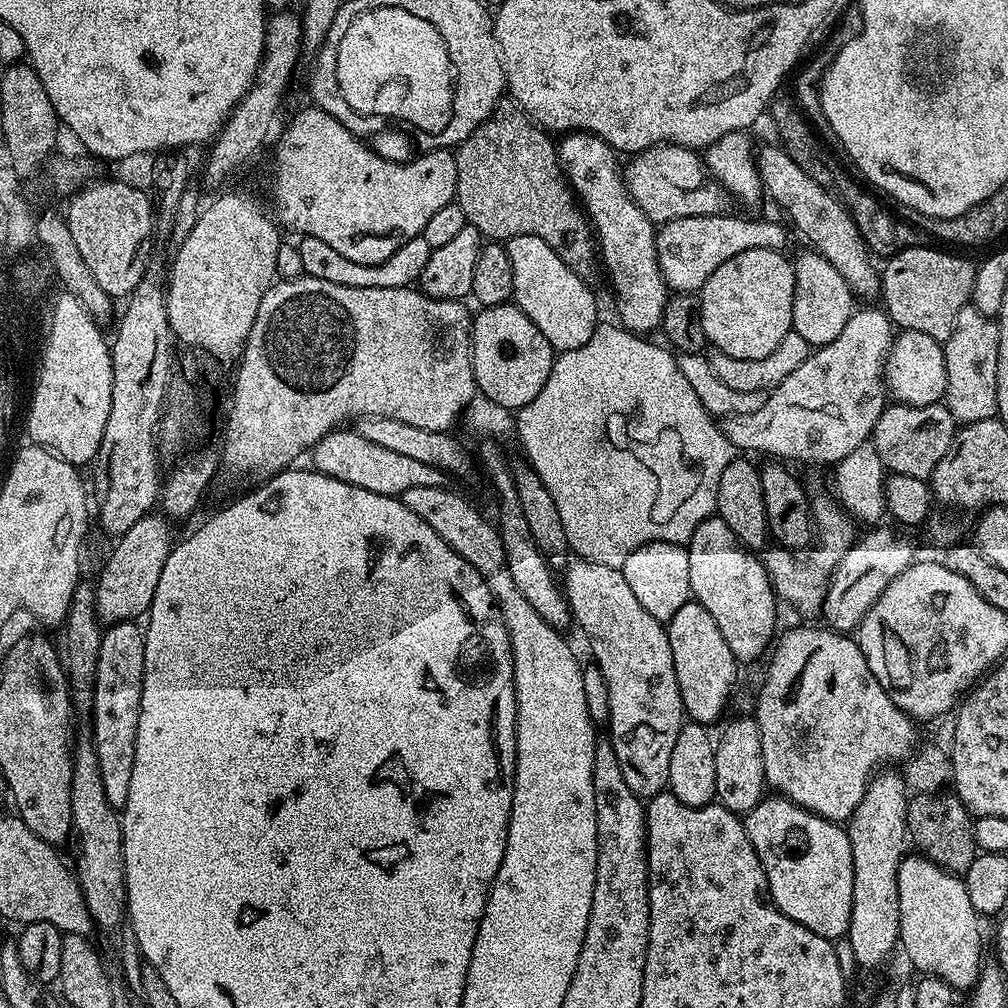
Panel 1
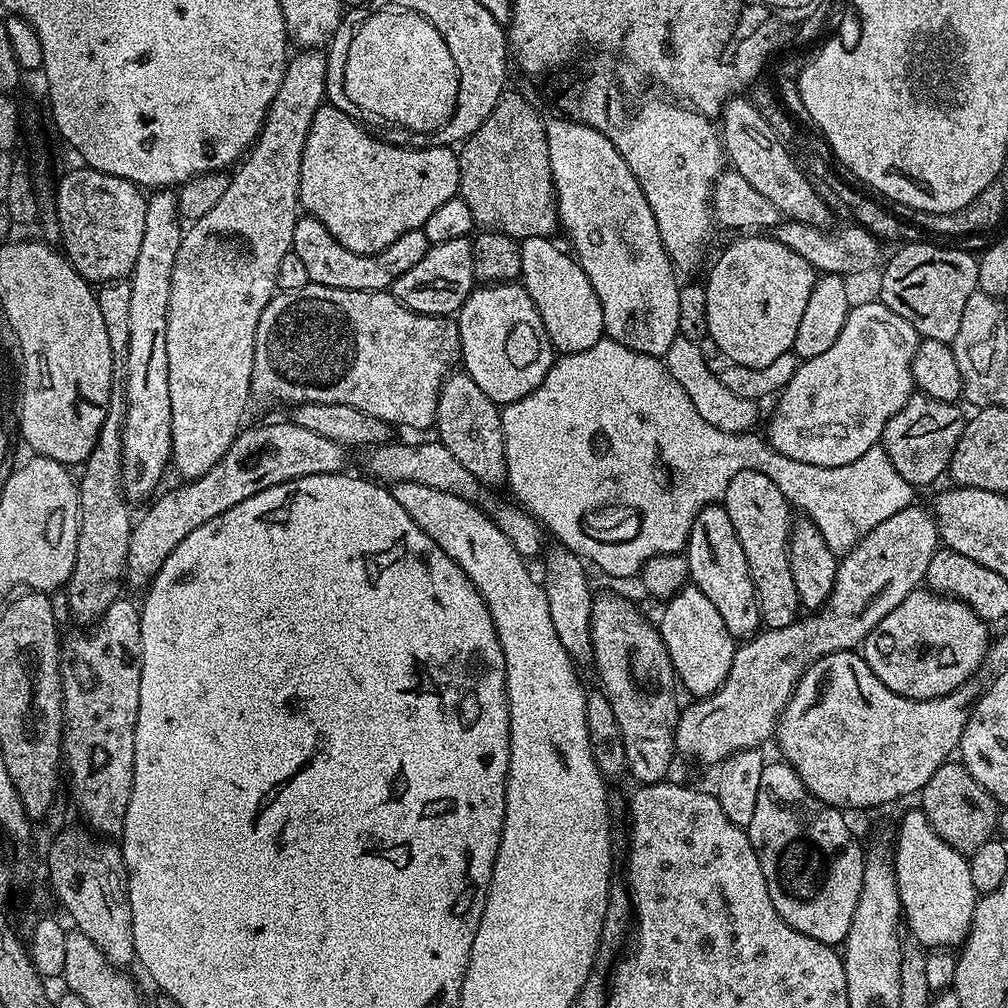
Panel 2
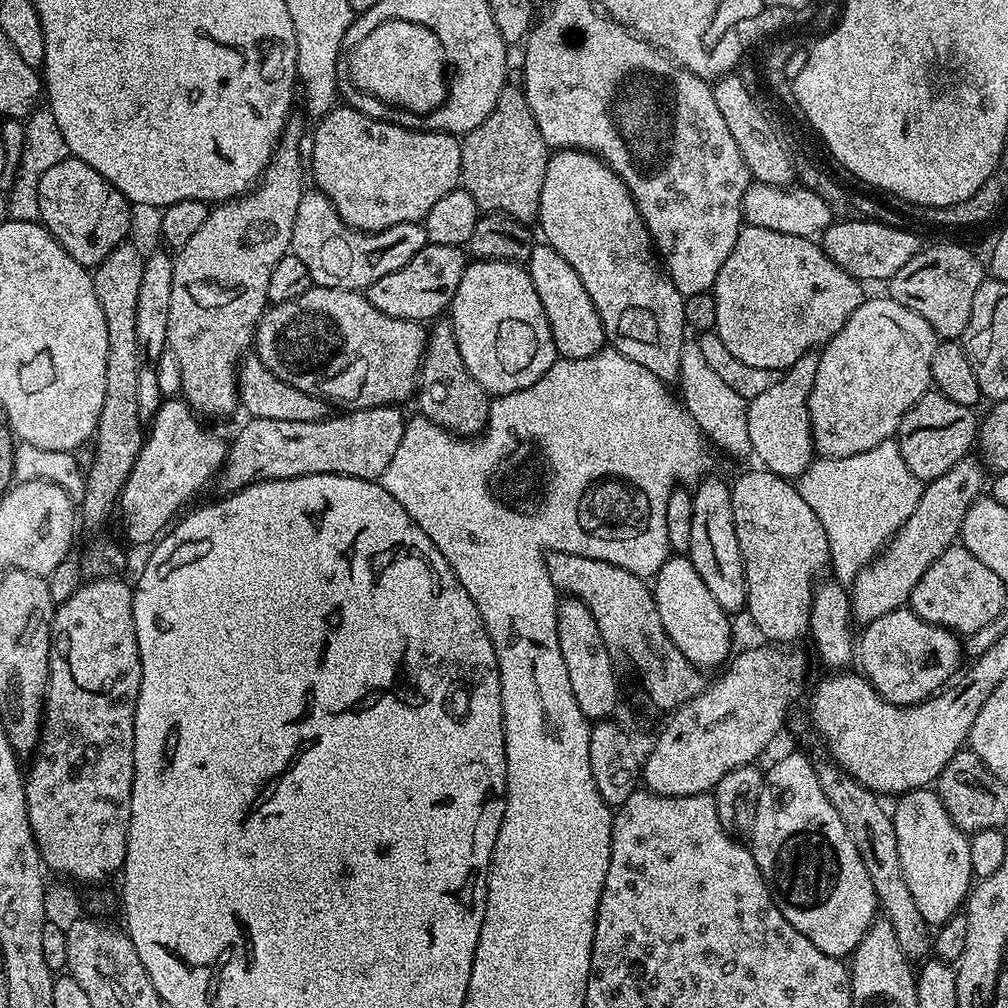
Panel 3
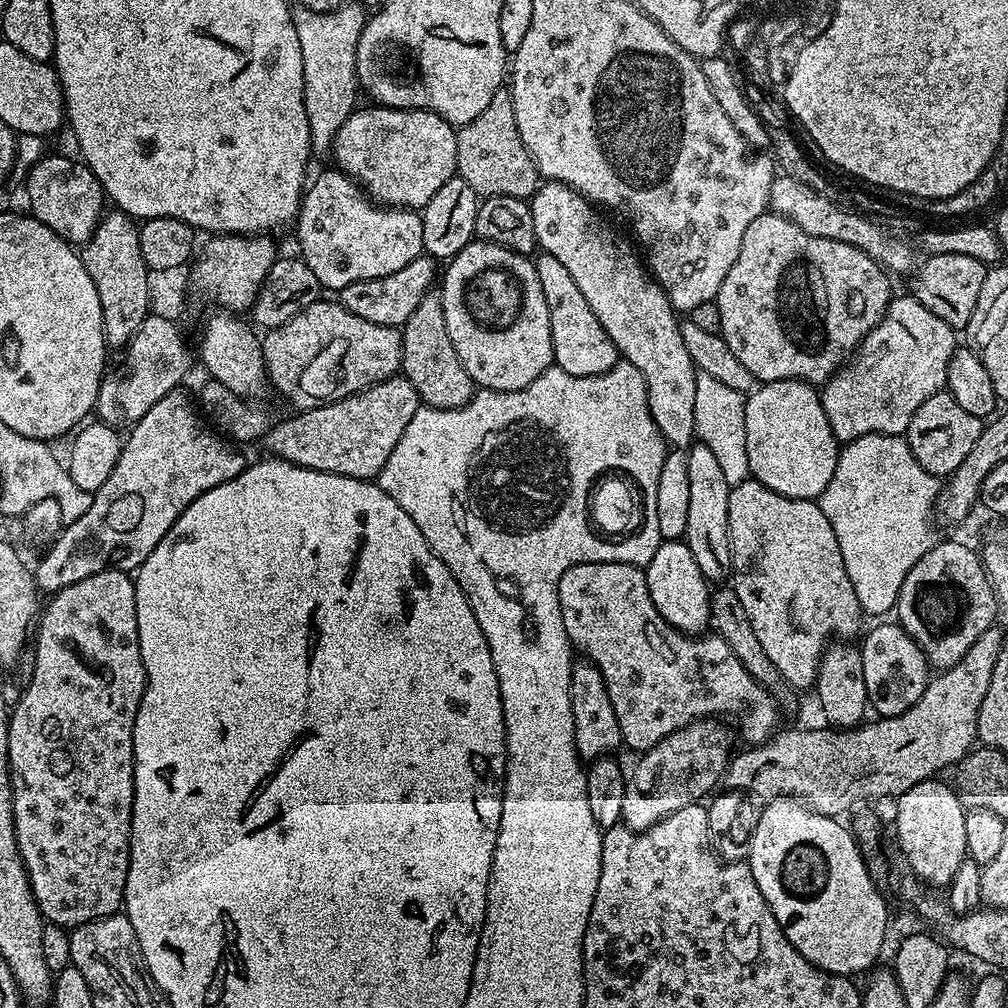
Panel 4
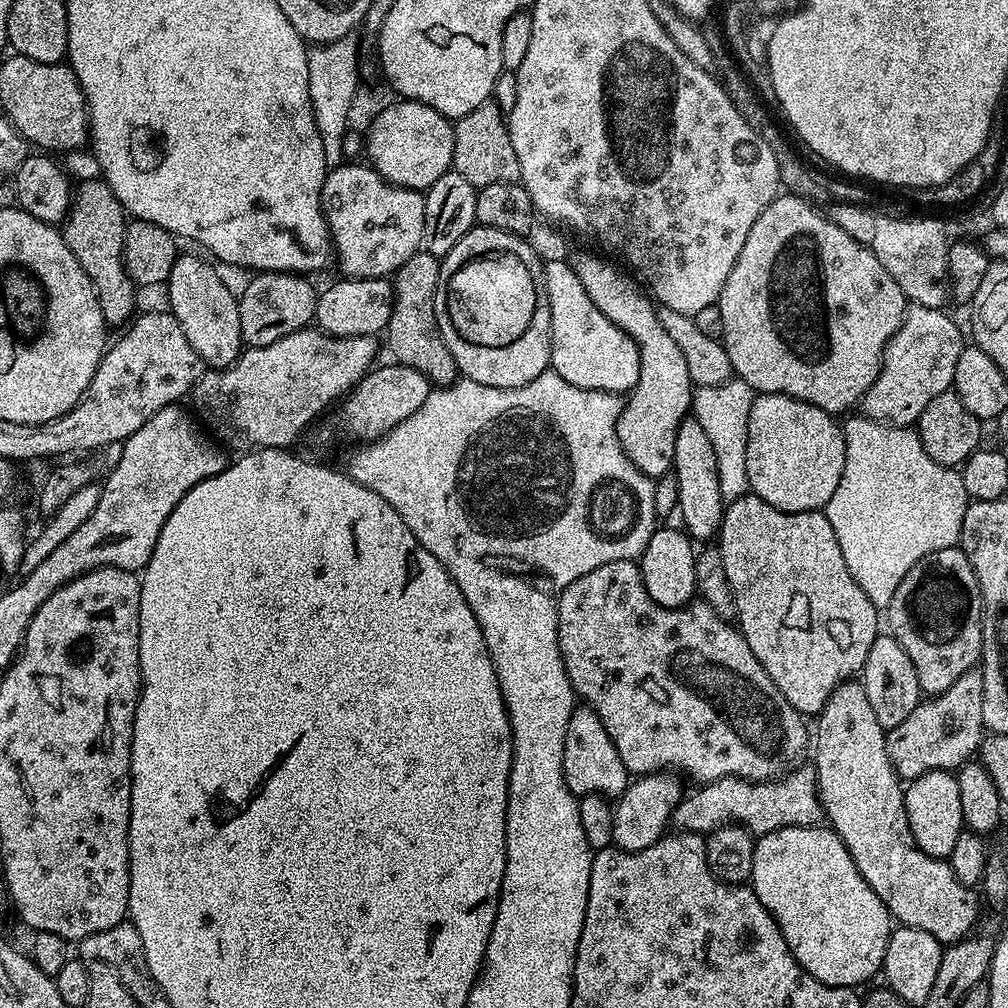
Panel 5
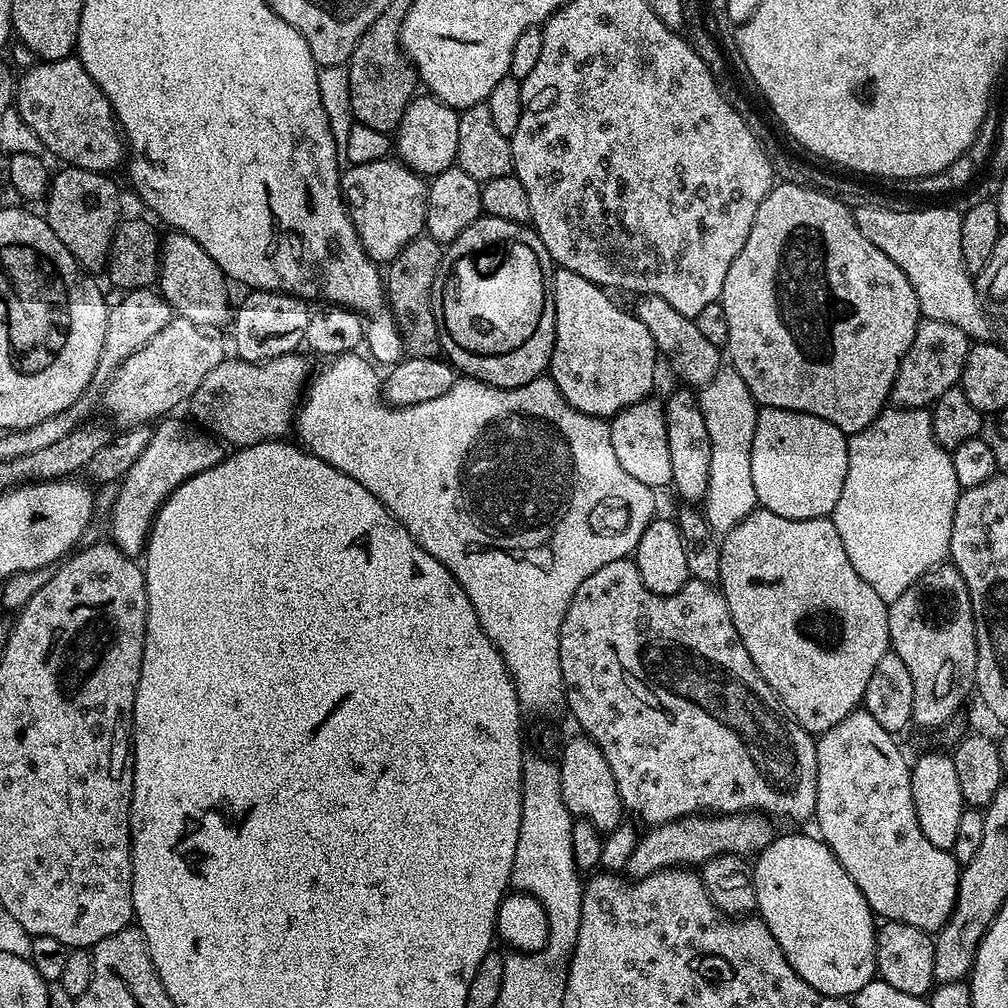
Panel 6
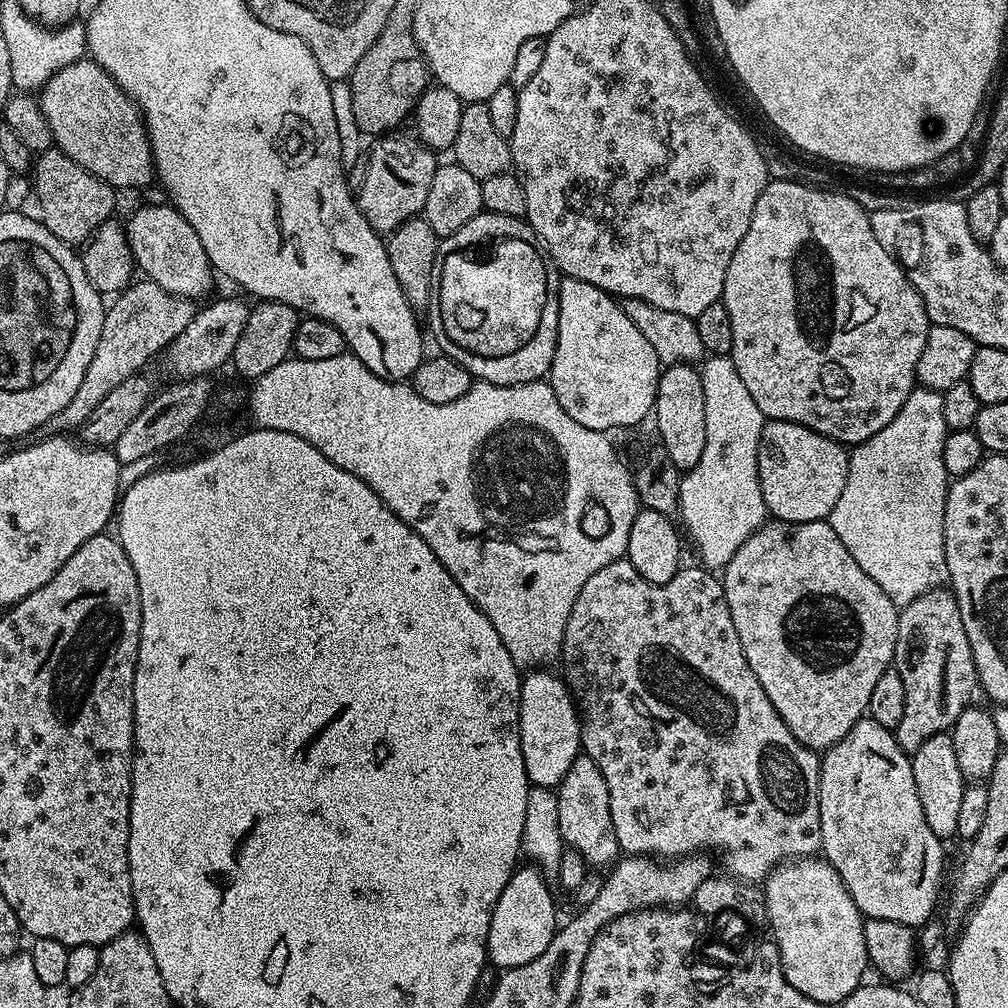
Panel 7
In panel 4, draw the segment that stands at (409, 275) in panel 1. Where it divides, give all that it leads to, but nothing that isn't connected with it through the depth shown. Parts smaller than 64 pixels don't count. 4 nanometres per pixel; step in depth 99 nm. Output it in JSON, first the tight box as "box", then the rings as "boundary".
{"box":[294,170,424,290],"boundary":[[[339,170],[331,171],[320,172],[313,180],[311,177],[310,183],[303,189],[300,210],[294,221],[296,240],[300,243],[299,255],[306,262],[306,266],[314,270],[314,278],[318,278],[321,289],[339,290],[350,286],[350,282],[373,280],[386,274],[394,274],[394,270],[402,270],[402,266],[414,262],[414,258],[422,255],[424,218],[419,211],[381,206],[369,199],[352,177]]]}

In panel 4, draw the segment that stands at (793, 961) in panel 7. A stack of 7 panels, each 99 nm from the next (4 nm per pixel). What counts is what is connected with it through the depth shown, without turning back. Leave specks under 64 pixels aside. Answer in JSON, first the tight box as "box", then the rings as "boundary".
{"box":[746,798,888,978],"boundary":[[[796,798],[779,799],[760,808],[752,839],[746,845],[746,863],[754,874],[754,882],[758,882],[758,890],[762,890],[762,898],[766,898],[774,918],[778,918],[790,946],[802,958],[835,976],[852,978],[855,972],[867,973],[888,936],[888,904],[876,889],[877,881],[868,873],[864,855],[851,831],[845,825],[843,828],[837,817],[813,812]]]}

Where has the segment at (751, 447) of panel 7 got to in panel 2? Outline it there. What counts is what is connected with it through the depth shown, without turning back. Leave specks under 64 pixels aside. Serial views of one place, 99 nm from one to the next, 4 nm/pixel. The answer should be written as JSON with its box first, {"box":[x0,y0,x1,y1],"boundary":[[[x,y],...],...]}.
{"box":[662,335,757,432],"boundary":[[[678,335],[670,342],[670,350],[662,357],[670,374],[690,394],[690,402],[698,409],[698,414],[710,422],[710,426],[718,426],[718,430],[727,432],[744,432],[747,420],[756,416],[757,401],[750,398],[738,398],[727,386],[722,386],[719,375],[710,370],[706,358],[702,358],[702,350],[697,341]]]}

